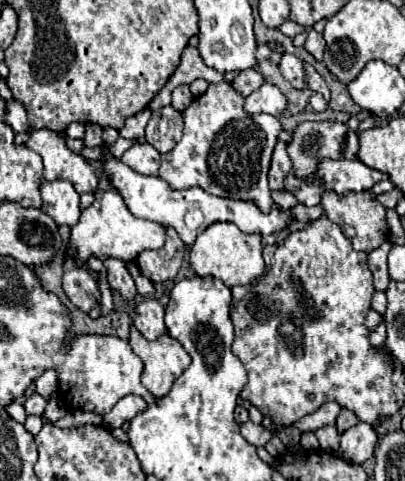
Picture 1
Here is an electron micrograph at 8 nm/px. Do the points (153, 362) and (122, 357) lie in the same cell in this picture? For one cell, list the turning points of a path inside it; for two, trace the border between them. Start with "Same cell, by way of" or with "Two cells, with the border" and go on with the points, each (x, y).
Two cells, with the border (129, 341), (133, 353), (143, 362), (142, 384), (157, 399)

